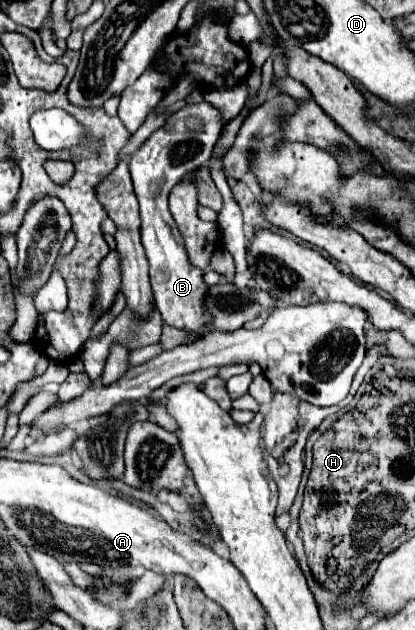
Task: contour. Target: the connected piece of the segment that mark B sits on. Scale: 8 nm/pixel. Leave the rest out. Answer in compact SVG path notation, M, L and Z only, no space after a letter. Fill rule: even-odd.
M187 104L179 112L171 114L167 122L159 130L155 130L129 160L131 180L141 206L141 242L149 260L149 278L157 310L161 312L165 324L193 332L197 334L197 338L203 338L207 334L205 328L209 326L209 322L213 322L213 318L205 314L205 294L209 286L203 282L203 270L189 266L185 242L181 242L181 232L177 230L173 216L169 214L167 198L171 188L187 172L205 166L205 162L211 158L219 130L221 116L211 104Z

